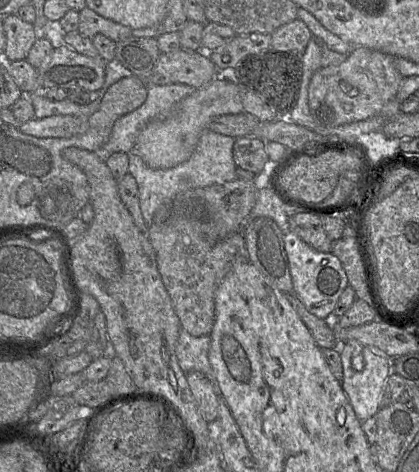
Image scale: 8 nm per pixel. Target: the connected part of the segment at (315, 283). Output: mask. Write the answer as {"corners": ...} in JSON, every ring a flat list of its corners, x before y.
{"corners":[[284,231,292,283,297,296,306,309,320,319,332,320,332,312,348,285,341,261,332,252,319,252,309,246,293,231]]}

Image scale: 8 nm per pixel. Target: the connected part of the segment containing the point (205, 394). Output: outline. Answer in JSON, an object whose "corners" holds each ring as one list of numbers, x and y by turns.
{"corners":[[200,372,186,373,186,379,201,416,213,423,218,415,218,395,213,383]]}

